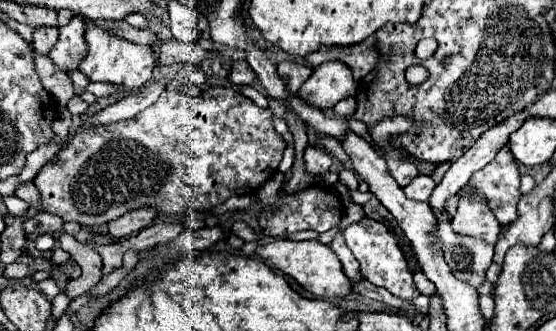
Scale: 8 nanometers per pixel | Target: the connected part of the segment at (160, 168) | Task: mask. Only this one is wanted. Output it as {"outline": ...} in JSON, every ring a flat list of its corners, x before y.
{"outline":[[208,87,202,89,200,95,164,89,158,101,134,119,102,125,90,131,80,127,60,153,38,171,34,185,42,195,42,211,58,215,64,221,76,221,84,227,104,225,144,205,180,217,188,211,216,207,232,195,254,193,270,179,270,173,276,173,282,153,284,139,272,127,272,111,260,109,242,93,224,87]]}

